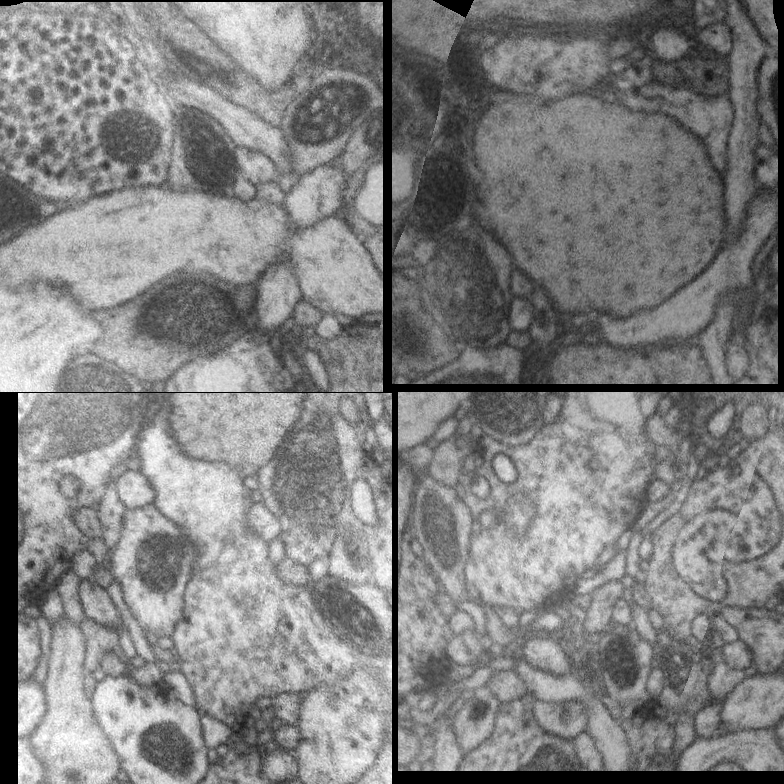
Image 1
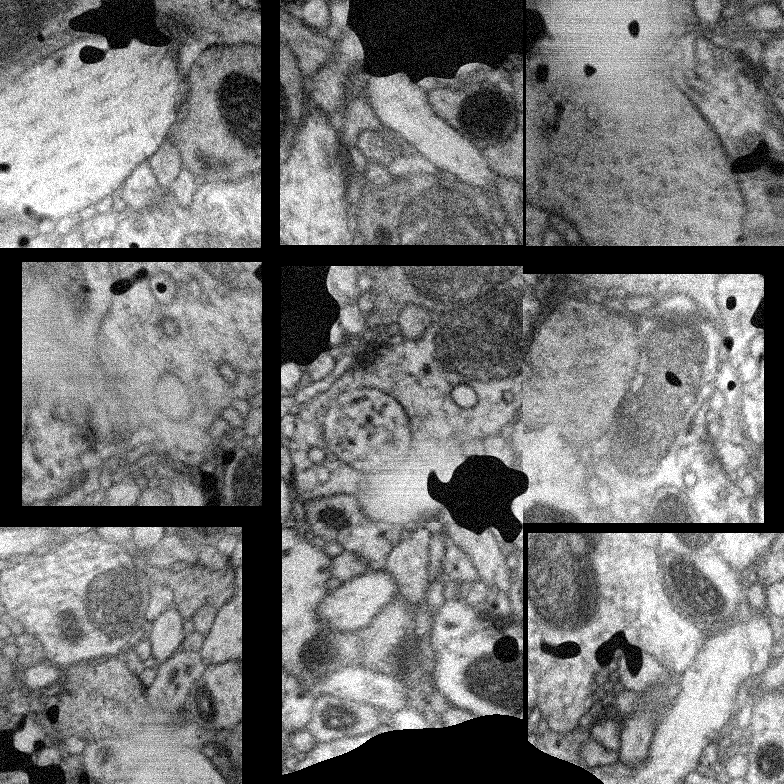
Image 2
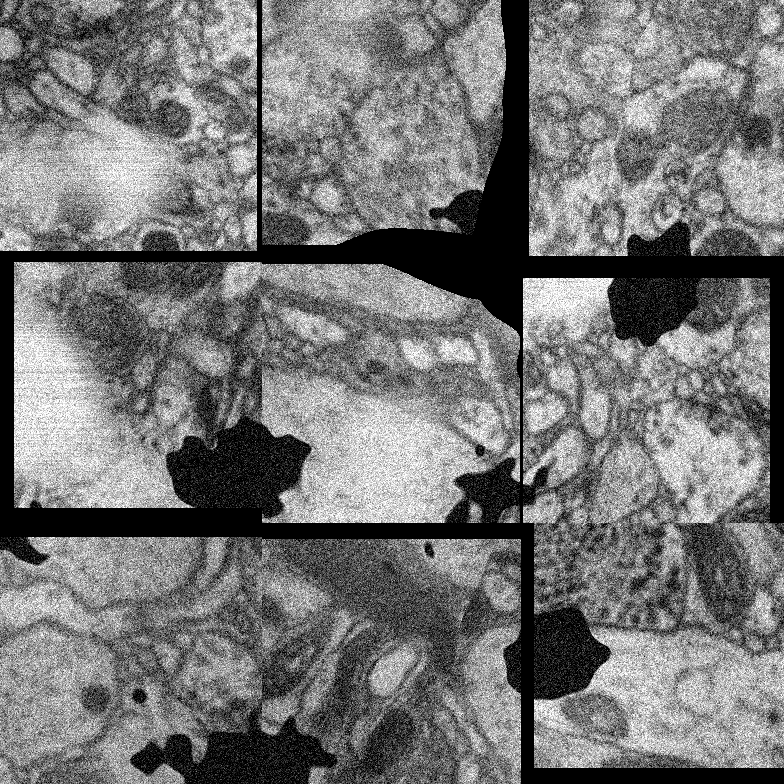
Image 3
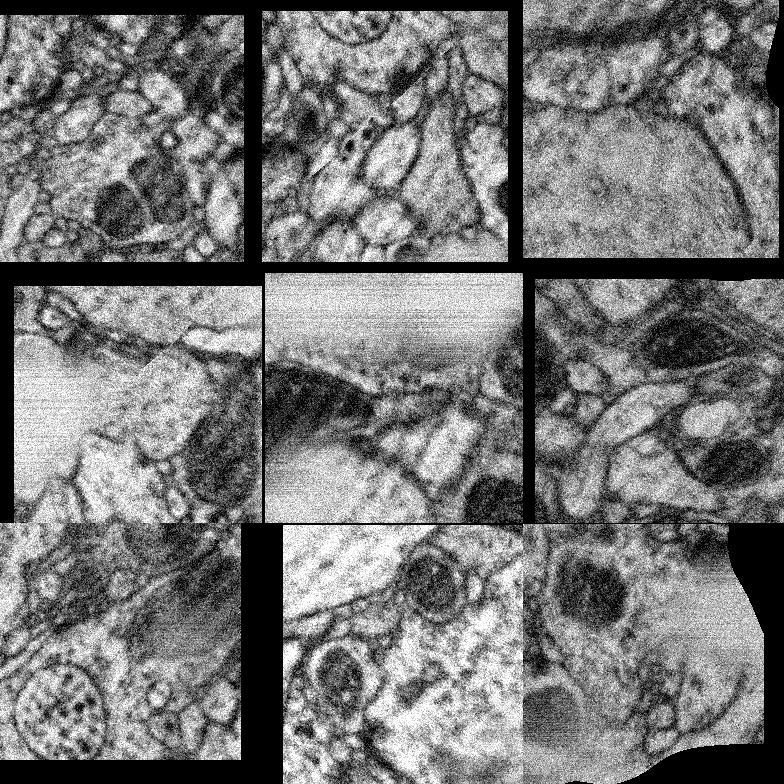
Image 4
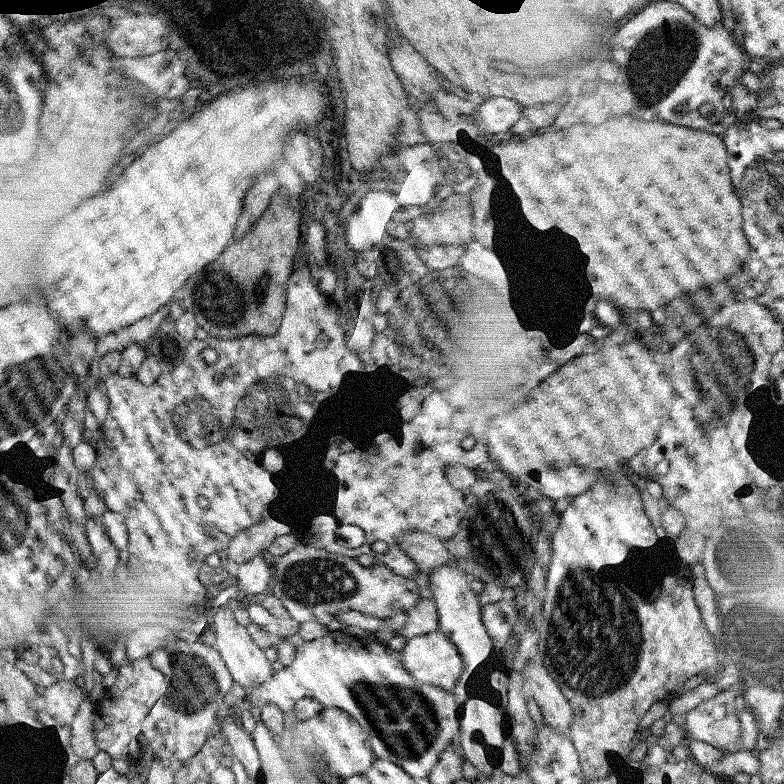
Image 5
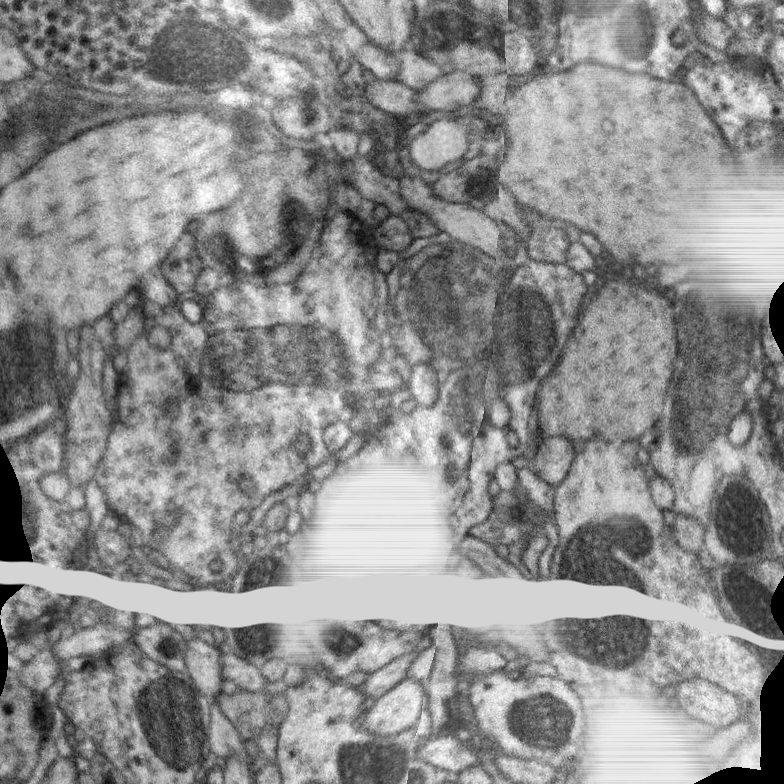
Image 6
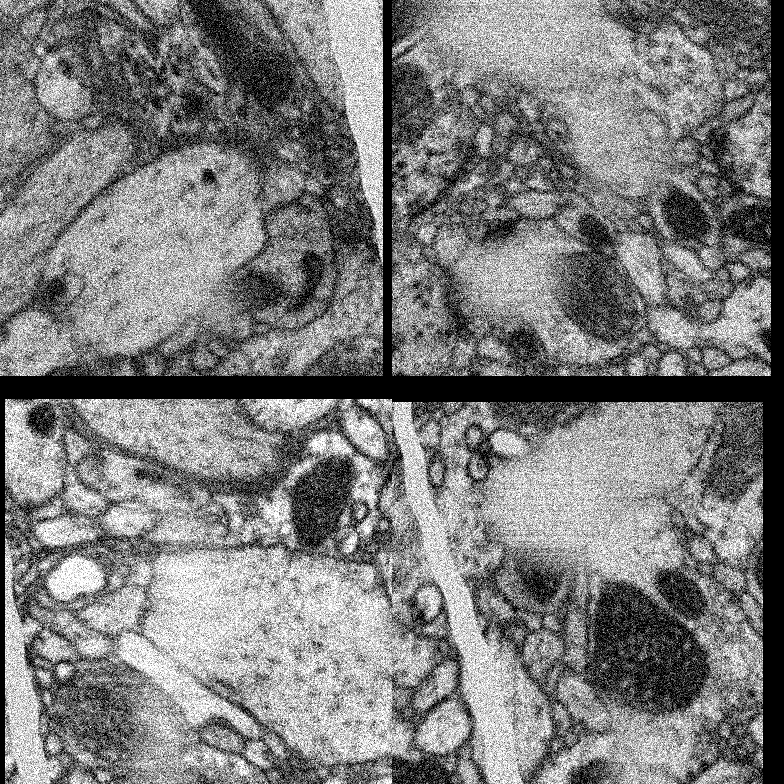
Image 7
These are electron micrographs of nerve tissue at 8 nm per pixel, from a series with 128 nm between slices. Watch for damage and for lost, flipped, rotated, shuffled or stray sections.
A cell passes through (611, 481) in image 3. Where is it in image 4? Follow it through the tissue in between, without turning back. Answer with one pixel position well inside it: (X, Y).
(433, 185)

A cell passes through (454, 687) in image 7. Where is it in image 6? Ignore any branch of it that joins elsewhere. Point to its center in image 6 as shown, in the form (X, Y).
(382, 681)

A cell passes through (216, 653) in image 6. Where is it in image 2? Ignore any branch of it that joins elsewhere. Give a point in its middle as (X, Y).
(149, 531)

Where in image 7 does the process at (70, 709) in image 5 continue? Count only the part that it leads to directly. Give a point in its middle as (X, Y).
(451, 243)

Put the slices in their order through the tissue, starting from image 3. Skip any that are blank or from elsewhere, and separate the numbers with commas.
3, 1, 4, 2, 6, 7, 5

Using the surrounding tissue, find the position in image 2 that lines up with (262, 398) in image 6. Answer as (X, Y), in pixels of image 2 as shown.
(254, 307)

